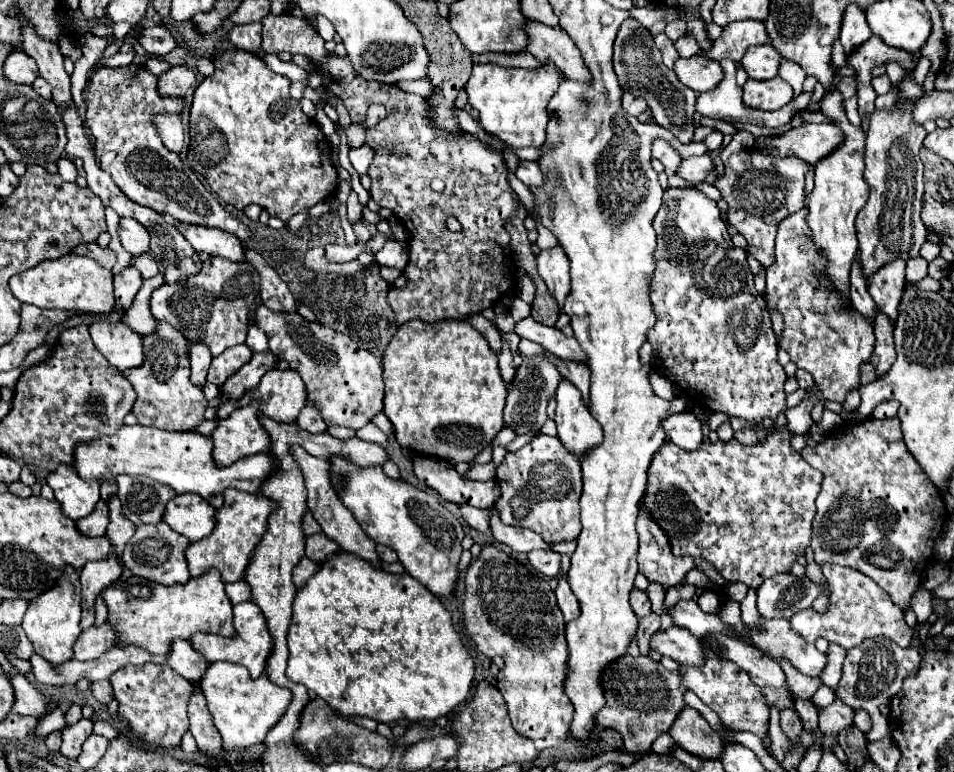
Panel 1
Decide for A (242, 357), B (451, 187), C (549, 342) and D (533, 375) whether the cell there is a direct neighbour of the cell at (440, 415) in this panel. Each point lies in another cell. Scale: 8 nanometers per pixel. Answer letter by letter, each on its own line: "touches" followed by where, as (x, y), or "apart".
A: apart
B: touches (432, 321)
C: apart
D: touches (504, 407)

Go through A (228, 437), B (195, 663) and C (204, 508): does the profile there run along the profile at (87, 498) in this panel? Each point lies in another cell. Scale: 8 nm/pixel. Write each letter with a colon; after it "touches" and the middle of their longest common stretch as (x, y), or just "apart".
A: apart
B: apart
C: apart

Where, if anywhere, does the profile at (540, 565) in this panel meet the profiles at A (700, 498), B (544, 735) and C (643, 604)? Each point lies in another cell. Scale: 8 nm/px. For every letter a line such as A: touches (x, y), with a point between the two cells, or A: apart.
A: apart
B: touches (538, 572)
C: apart

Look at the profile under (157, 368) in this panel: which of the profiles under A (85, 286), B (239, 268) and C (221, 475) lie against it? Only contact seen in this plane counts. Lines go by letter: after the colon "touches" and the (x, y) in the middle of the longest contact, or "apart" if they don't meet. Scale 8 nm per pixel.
A: apart
B: touches (173, 327)
C: touches (164, 430)

